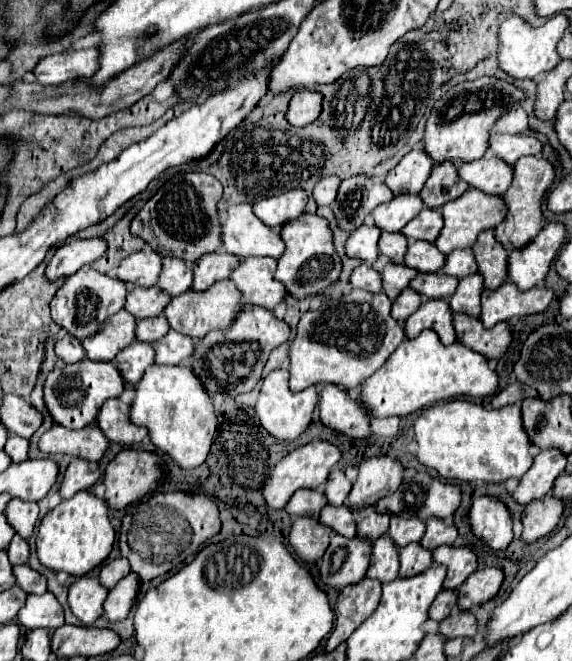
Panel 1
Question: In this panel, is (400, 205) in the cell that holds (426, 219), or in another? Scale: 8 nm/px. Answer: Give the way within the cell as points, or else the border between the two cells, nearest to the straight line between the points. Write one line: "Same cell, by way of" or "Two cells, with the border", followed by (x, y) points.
Two cells, with the border (400, 233), (400, 231), (413, 218), (415, 218), (415, 216), (417, 216), (417, 214), (419, 214), (419, 212), (424, 207)

